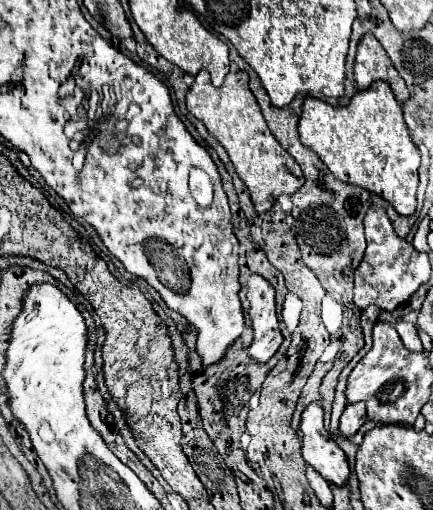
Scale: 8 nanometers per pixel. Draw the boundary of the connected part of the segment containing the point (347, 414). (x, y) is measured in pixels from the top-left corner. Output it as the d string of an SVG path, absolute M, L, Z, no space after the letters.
M348 404L342 418L340 418L340 432L342 436L350 438L358 432L358 428L366 422L366 404Z

